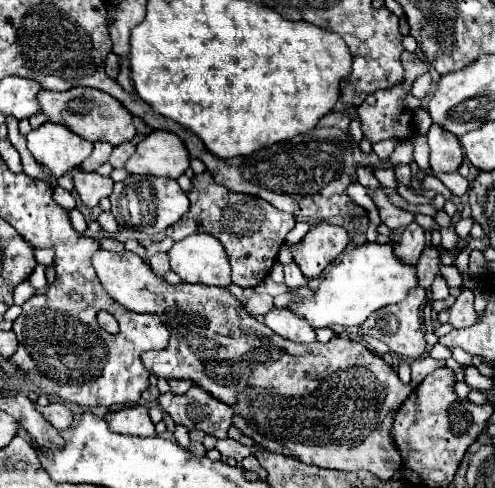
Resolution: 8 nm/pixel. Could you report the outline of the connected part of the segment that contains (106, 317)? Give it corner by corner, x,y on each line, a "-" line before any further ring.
98,314
98,324
106,332
110,332
110,334
116,334
118,332
118,322
116,322
116,318
112,314

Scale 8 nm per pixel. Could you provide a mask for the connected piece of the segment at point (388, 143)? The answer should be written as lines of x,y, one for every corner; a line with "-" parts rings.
382,140
382,142
378,142
378,144
374,144
372,148
374,148
374,152
380,156
380,158
384,158
384,160
388,160
390,158
390,154
394,152
394,148
396,148
396,140

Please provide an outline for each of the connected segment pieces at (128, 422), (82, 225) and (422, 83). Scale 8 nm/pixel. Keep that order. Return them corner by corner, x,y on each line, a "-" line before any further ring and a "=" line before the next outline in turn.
130,406
116,412
108,412
104,416
108,422
108,428
116,434
128,434
128,436
156,436
154,424
148,416
148,408
144,406
=
76,208
70,210
69,212
70,212
70,221
71,221
72,227
79,234
83,234
87,229
87,224
81,212
=
422,74
420,76
420,80
416,80
414,82
414,88
412,88
412,94
416,96
416,98
426,98
428,94
430,94
430,90
432,90
432,78
430,78
430,74

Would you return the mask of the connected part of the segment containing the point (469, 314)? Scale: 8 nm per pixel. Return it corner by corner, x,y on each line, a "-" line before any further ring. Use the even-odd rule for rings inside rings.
464,288
462,294
456,298
456,302
450,308
450,326
452,328
468,328
476,324
476,310
474,310
474,294
472,290

